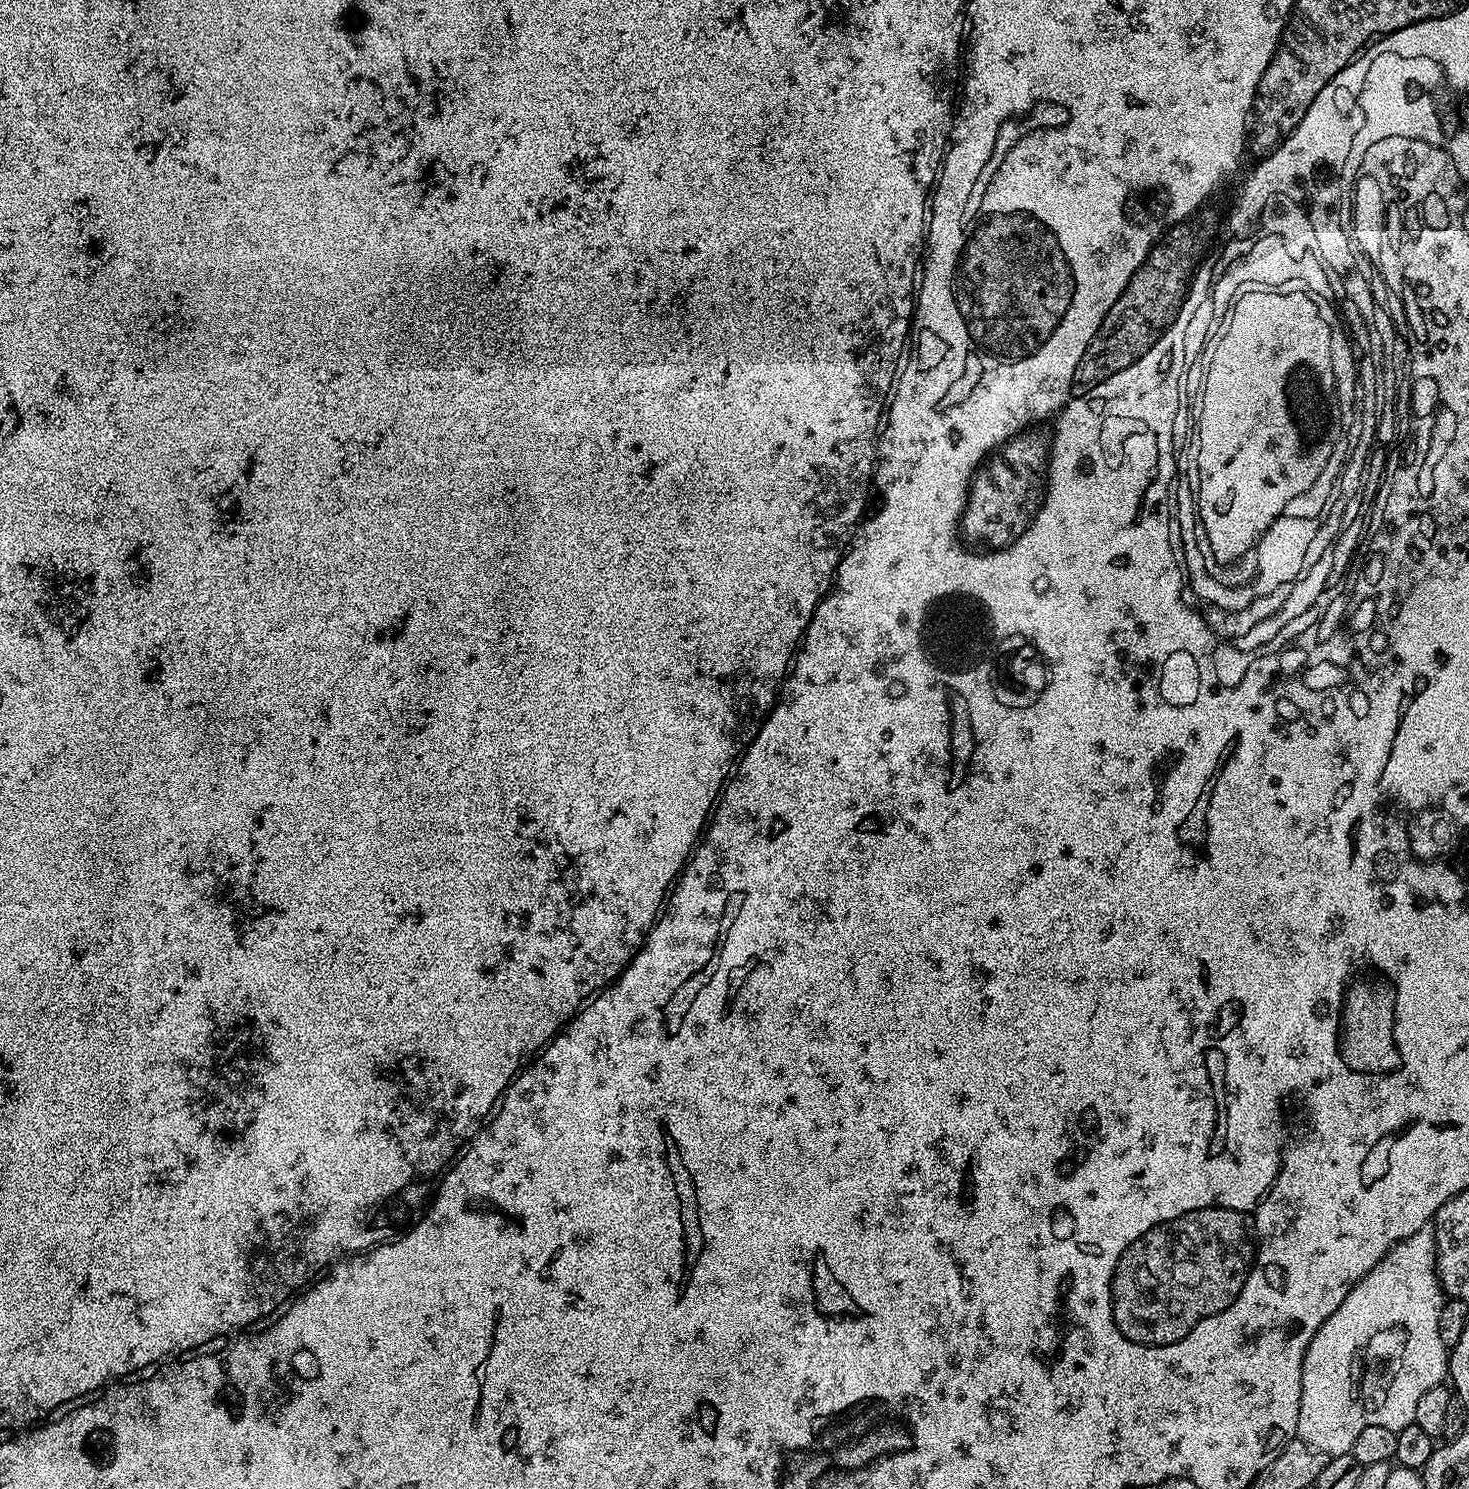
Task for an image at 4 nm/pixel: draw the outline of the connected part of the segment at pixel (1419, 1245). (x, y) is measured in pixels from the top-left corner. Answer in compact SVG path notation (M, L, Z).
M1426 1227L1395 1244L1378 1266L1349 1290L1342 1306L1314 1334L1302 1362L1302 1402L1296 1436L1331 1458L1351 1452L1354 1438L1366 1426L1386 1426L1386 1430L1398 1433L1415 1424L1418 1398L1426 1390L1445 1383L1448 1376L1450 1352L1438 1338L1438 1314L1445 1299L1436 1275L1436 1233Z

